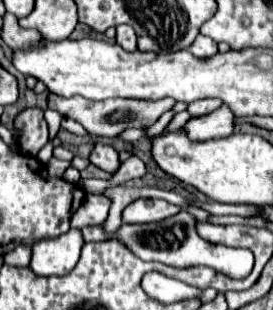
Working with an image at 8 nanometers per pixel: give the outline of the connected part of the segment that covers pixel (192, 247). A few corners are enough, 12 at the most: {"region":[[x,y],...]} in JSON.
{"region":[[181,209],[159,223],[81,229],[83,241],[121,239],[139,259],[209,265],[233,279],[253,253],[199,237]]}

